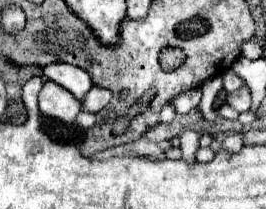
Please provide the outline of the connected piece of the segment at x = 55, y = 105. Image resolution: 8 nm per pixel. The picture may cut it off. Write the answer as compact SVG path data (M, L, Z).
M46 81L42 85L42 91L38 95L38 107L42 115L60 119L64 123L72 123L80 113L80 101L70 91L58 87L58 83L52 81Z

